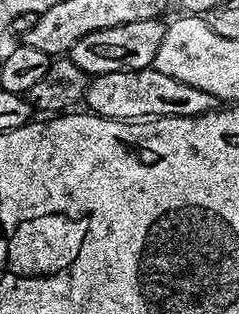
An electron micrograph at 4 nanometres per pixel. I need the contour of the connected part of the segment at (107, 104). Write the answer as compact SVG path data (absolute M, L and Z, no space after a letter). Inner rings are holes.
M149 68L95 75L89 81L83 105L99 118L151 120L153 118L189 118L208 114L211 110L217 109L218 100L210 96L210 92L190 88L190 84L182 84L182 80L173 80L171 76L162 76L162 72Z

